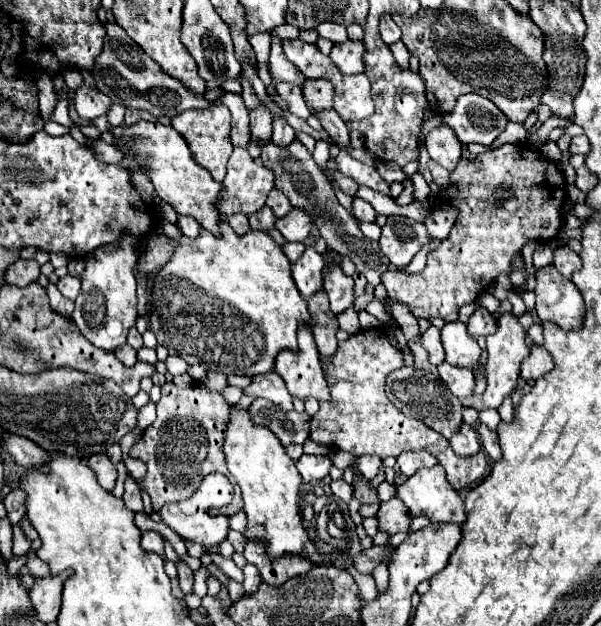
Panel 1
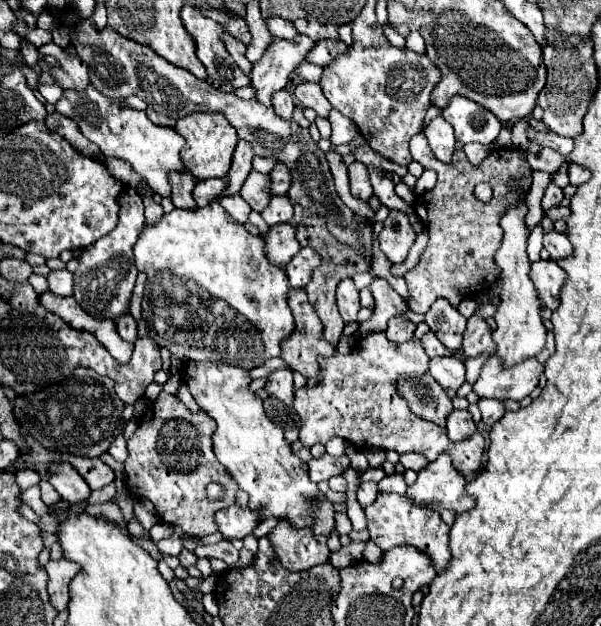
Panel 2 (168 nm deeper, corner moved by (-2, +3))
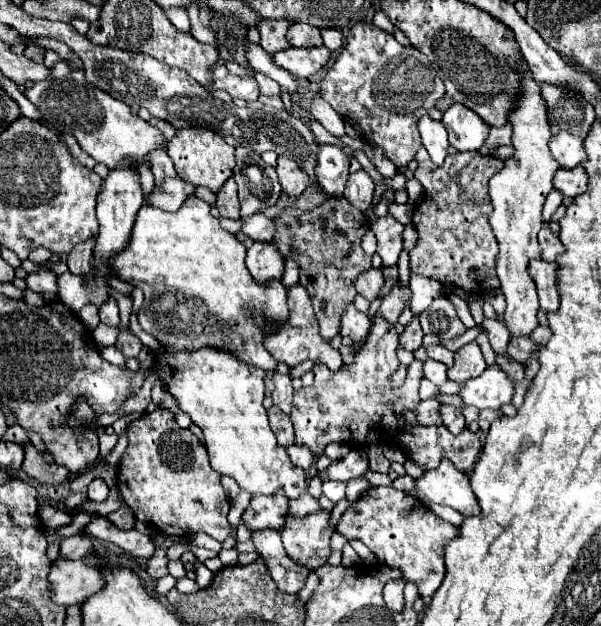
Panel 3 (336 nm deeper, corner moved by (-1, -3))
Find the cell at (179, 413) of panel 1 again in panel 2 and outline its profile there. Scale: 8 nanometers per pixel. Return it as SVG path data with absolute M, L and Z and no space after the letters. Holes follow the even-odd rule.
M161 392L157 396L157 400L147 408L149 416L139 422L137 430L131 434L131 438L127 440L127 460L125 460L125 474L127 474L127 488L133 496L141 496L153 502L157 516L173 526L181 526L185 532L195 534L195 536L209 536L213 532L217 532L215 526L215 510L227 508L235 502L235 492L237 492L237 484L235 480L227 474L227 470L219 464L219 460L213 454L211 448L211 436L215 432L215 422L201 410L199 414L191 414L181 402L179 398ZM209 482L217 482L225 488L225 498L223 500L209 500L205 494L205 486Z

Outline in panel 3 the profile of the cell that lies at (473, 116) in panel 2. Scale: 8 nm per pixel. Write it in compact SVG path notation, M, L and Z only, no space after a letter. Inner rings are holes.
M452 104L444 112L442 122L450 134L450 144L460 152L478 152L490 134L490 126L464 104Z

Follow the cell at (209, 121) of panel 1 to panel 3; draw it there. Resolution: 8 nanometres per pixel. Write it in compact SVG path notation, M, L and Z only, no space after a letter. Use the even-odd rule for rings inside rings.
M186 128L186 130L178 130L176 136L172 140L168 140L166 144L166 152L174 162L174 168L178 172L178 176L194 186L206 186L212 192L218 192L222 188L222 184L232 176L232 168L234 168L234 148L230 148L222 136L218 136L212 130L206 128Z

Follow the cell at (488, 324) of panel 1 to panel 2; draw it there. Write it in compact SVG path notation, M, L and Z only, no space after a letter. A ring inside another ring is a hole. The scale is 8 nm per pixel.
M471 316L467 322L467 330L463 334L463 356L475 358L483 352L495 354L495 342L491 340L491 330L487 322Z

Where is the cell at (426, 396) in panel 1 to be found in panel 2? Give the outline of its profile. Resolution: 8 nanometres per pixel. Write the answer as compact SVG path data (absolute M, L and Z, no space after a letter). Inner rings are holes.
M429 372L419 380L405 380L405 382L401 380L397 388L399 388L399 394L407 398L411 410L417 416L431 420L439 426L445 426L445 420L453 410L453 404L447 392L435 382L435 378L429 376Z

